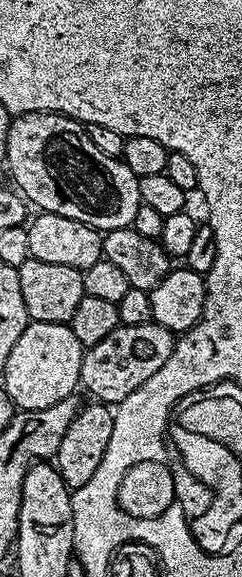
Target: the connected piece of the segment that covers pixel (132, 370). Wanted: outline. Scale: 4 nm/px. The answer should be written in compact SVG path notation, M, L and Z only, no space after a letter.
M150 323L141 326L127 326L119 324L115 330L109 332L105 339L101 339L95 346L88 348L81 359L79 385L92 393L96 402L108 407L118 406L137 387L141 387L161 367L165 367L165 359L175 349L176 340L167 329Z

